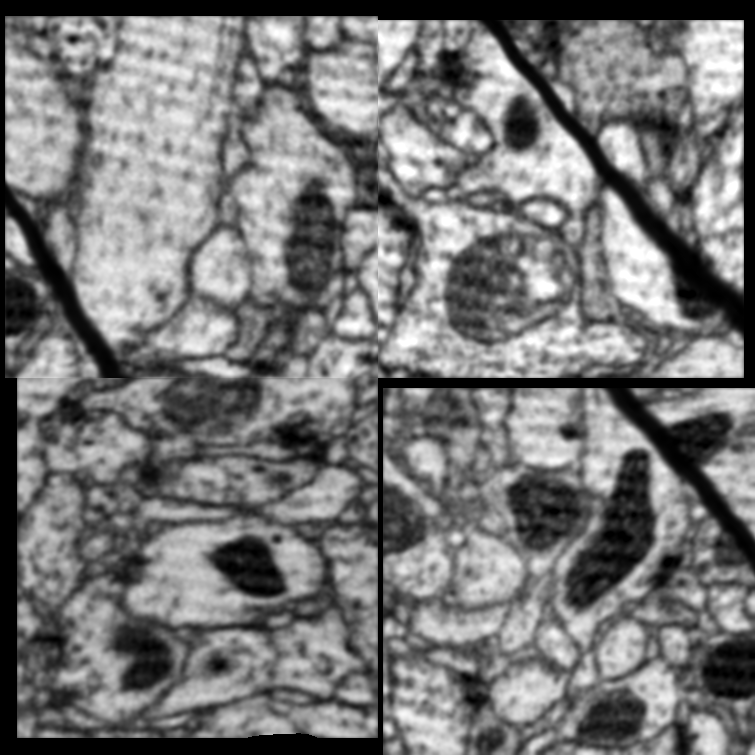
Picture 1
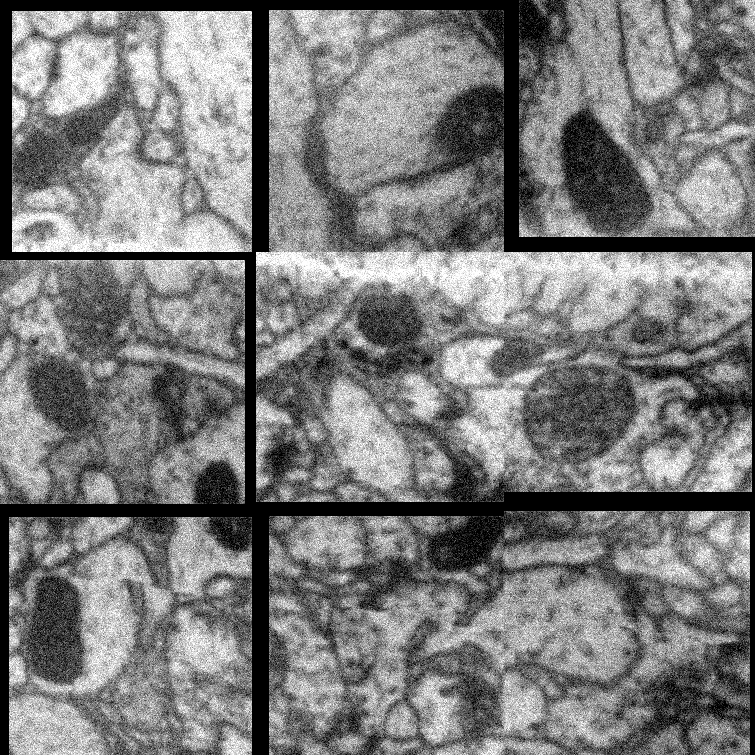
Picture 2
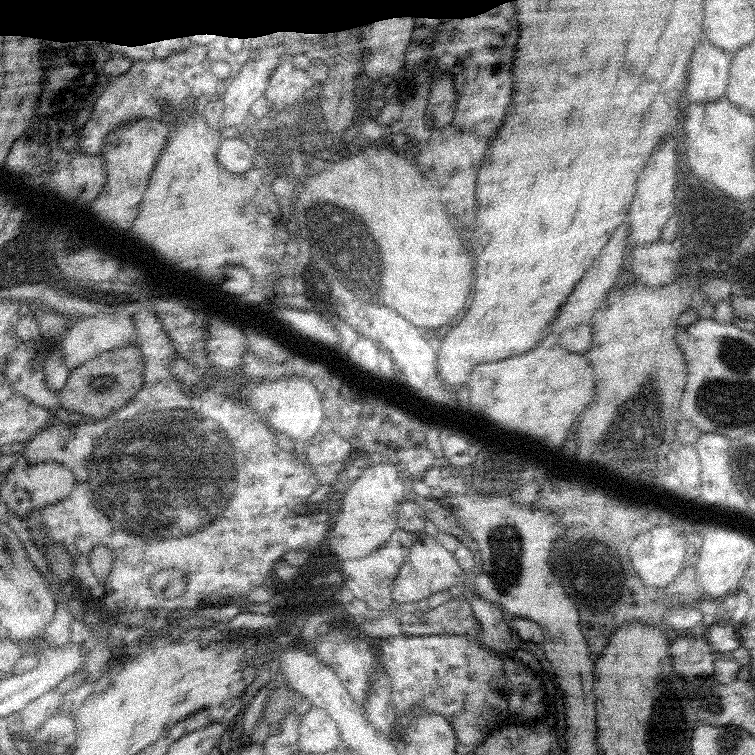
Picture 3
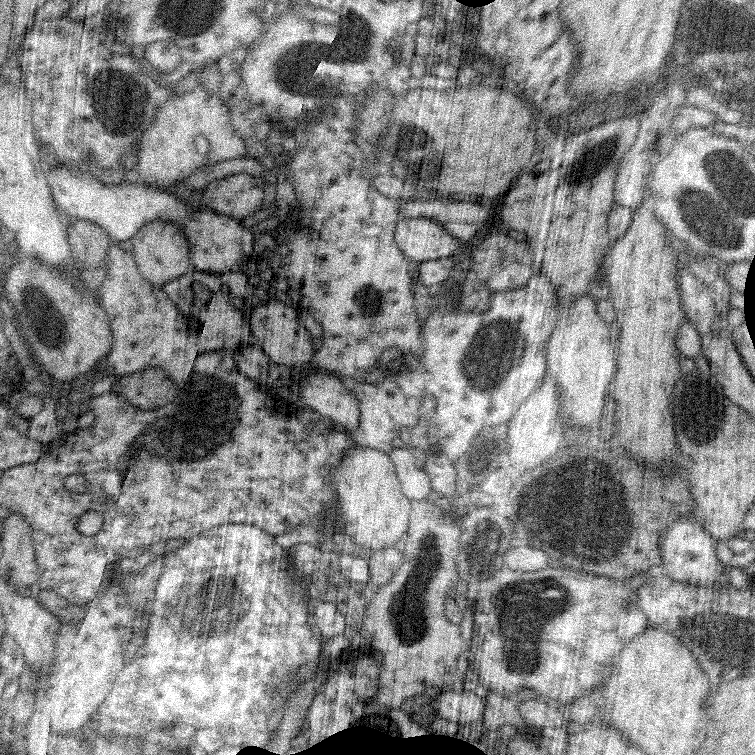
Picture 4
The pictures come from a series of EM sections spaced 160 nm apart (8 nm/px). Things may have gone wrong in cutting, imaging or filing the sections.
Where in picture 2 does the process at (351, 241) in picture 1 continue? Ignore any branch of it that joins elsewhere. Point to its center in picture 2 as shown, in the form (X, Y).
(58, 196)

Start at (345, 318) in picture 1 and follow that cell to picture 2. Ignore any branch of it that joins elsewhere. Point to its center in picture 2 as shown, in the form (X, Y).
(17, 296)

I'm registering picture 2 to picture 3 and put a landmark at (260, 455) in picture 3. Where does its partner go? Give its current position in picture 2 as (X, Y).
(502, 412)

